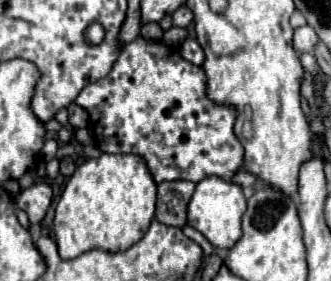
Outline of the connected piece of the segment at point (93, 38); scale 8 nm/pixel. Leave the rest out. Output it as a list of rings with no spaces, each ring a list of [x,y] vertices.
[[[98,22],[90,24],[90,26],[86,28],[86,32],[84,32],[84,38],[86,38],[88,44],[100,44],[100,42],[104,40],[104,28],[102,28]]]

